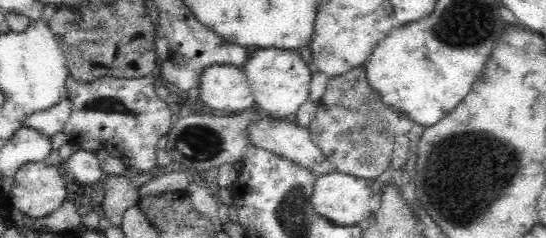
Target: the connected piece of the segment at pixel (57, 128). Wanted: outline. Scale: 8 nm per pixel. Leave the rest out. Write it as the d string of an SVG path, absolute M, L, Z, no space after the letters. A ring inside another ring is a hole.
M67 98L59 101L59 104L50 109L28 116L24 120L24 125L39 131L39 133L47 134L47 137L53 137L54 134L64 132L64 124L67 124L71 115L72 102Z

